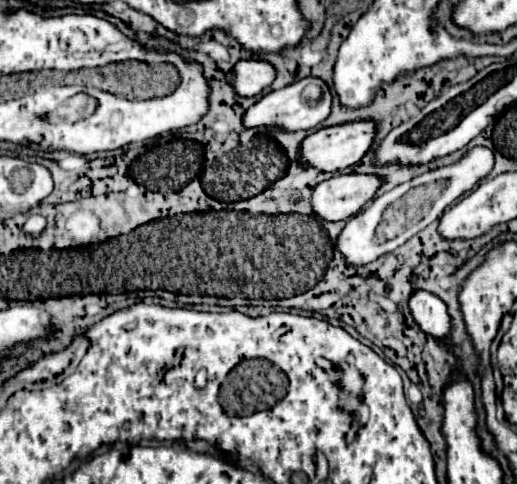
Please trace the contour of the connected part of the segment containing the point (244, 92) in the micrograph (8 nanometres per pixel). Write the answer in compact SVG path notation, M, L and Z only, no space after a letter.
M240 60L232 72L226 74L226 82L242 98L258 96L274 80L272 64L264 60Z

